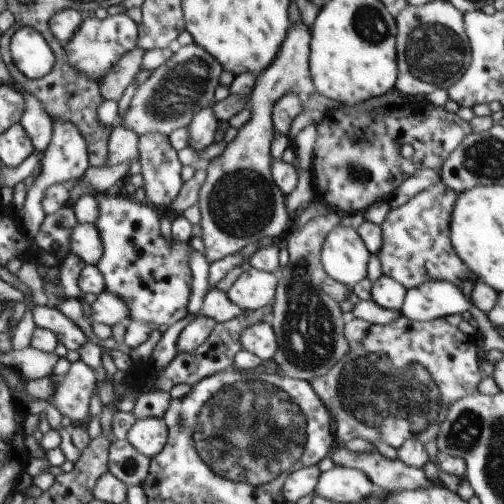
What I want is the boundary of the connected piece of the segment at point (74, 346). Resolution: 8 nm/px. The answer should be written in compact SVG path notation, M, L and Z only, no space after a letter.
M34 305L31 312L34 324L52 331L67 349L78 350L86 344L88 338L84 332L56 307Z

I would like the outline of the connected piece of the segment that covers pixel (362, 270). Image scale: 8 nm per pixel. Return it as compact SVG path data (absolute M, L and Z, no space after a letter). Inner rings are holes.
M345 221L326 235L320 253L320 260L328 277L345 284L352 290L355 284L358 284L360 280L364 280L364 277L367 276L370 255L371 252L366 248L358 231L348 226Z

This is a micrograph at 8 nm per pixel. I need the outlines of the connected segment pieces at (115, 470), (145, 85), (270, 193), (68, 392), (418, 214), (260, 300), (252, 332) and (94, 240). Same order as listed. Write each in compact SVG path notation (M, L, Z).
M112 436L108 468L126 486L140 485L148 476L151 459L138 452L127 439Z
M196 43L180 46L166 64L154 69L148 79L139 84L119 125L138 136L164 134L169 137L172 132L186 128L202 108L216 102L214 92L220 85L218 79L222 71L222 64Z
M302 21L290 25L274 62L256 78L247 105L251 117L238 130L234 140L227 143L224 152L203 165L206 180L200 188L197 205L201 213L200 238L209 264L236 255L244 246L260 242L262 238L276 238L290 227L291 214L286 211L284 196L278 191L270 172L270 145L275 134L272 113L276 102L288 92L301 98L314 94L309 68L310 39L311 30Z
M81 360L70 365L68 373L60 378L51 404L61 414L68 416L72 423L79 423L71 430L71 438L78 450L84 450L91 441L88 432L90 417L90 400L96 388L96 374L93 368Z
M437 183L410 198L406 204L390 209L381 224L383 243L377 254L384 275L393 278L407 290L433 280L444 280L444 282L450 282L461 289L465 280L470 280L474 284L479 282L476 274L473 274L472 270L460 260L460 256L456 254L452 240L450 240L450 218L452 218L452 210L454 210L457 198L458 192L442 183Z
M252 267L240 275L227 295L243 310L258 310L273 302L277 284L277 274Z
M263 321L244 328L240 332L240 344L242 349L255 354L262 360L272 360L274 353L278 350L272 325Z
M76 223L70 232L70 254L76 254L87 265L97 266L104 248L96 225Z

